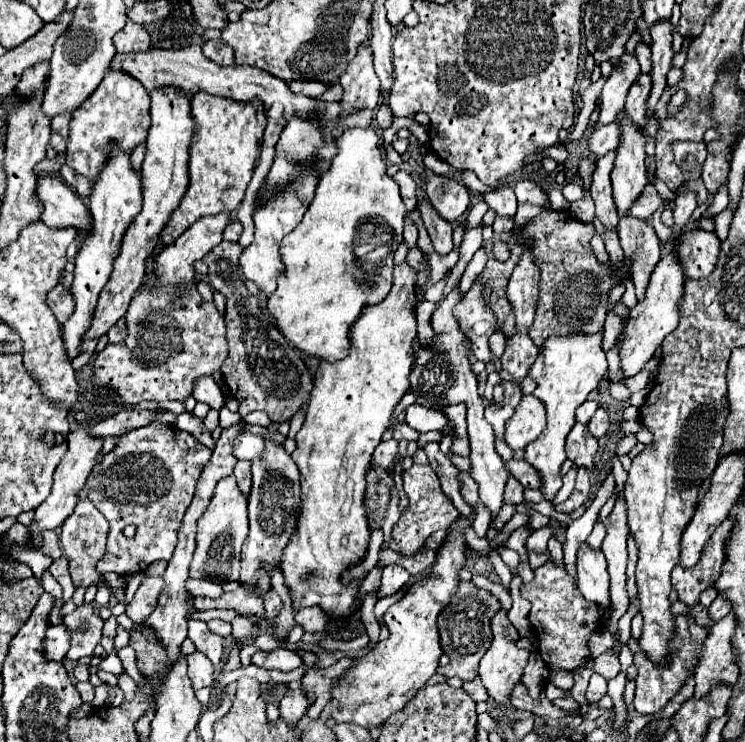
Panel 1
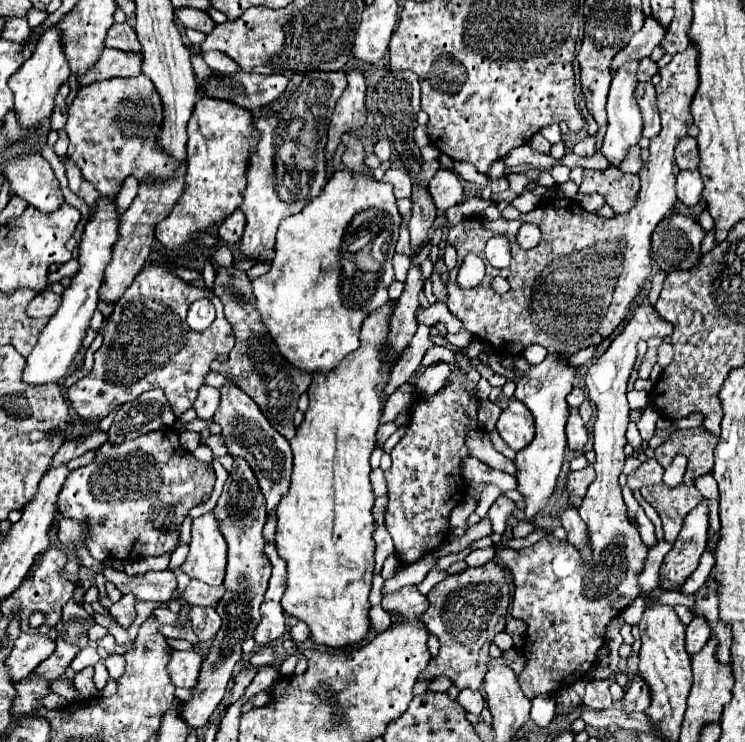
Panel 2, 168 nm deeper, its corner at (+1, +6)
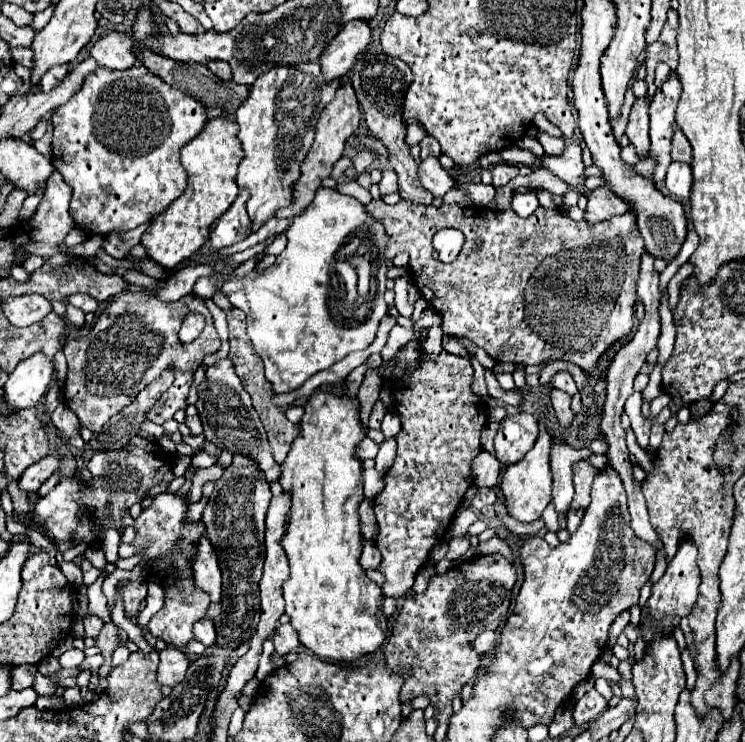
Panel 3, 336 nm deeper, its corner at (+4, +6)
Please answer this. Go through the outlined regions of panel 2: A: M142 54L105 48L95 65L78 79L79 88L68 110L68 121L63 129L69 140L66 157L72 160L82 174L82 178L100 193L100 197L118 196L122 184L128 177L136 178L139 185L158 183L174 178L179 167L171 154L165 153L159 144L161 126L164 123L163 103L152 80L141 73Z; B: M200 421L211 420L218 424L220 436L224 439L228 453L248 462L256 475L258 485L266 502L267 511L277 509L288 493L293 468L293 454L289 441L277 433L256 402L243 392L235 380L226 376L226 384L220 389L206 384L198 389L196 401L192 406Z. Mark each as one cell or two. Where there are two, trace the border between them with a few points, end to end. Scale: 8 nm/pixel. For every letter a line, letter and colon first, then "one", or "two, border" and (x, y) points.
A: two, border (141, 73), (131, 76), (109, 77), (93, 81), (80, 88)
B: two, border (219, 389), (219, 404), (212, 418)

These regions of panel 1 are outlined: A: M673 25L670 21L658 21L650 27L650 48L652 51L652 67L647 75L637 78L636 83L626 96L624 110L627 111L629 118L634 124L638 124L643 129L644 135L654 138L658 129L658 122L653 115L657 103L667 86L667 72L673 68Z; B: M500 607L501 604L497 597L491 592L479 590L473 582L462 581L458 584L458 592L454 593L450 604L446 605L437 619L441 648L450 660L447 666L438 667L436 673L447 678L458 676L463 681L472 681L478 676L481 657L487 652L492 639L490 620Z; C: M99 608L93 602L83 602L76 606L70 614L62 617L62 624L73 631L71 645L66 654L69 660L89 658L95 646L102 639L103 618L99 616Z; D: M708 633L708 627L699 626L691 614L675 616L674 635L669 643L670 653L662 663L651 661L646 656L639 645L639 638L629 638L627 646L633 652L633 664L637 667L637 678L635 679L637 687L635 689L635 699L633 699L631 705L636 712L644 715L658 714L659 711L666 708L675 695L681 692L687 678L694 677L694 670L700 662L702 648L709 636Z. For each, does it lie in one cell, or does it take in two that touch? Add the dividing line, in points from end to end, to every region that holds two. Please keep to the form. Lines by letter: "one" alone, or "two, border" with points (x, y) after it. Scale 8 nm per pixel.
A: two, border (646, 75), (651, 80), (651, 86), (645, 100), (645, 108), (649, 115), (652, 114)
B: one
C: one
D: one

